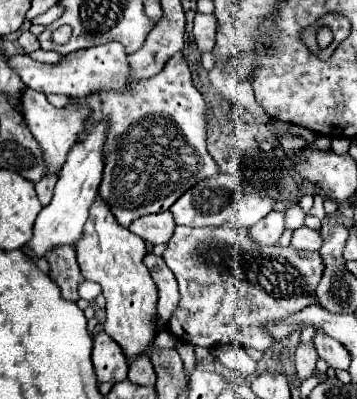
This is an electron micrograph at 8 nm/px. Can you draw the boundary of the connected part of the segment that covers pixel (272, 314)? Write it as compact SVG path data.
M226 222L212 228L190 228L176 226L166 250L164 260L174 272L180 286L180 302L168 322L168 332L176 338L194 346L216 346L216 344L242 344L256 350L266 350L272 338L266 334L266 322L276 322L292 316L294 312L316 302L316 286L322 278L324 262L320 252L300 252L292 246L254 246L248 238L246 226Z

